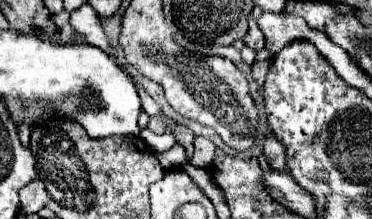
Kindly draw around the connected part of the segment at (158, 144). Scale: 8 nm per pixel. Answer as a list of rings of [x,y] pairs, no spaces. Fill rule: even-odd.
[[[148,128],[141,130],[140,137],[155,153],[165,152],[176,143],[174,136],[167,134],[156,135]]]

